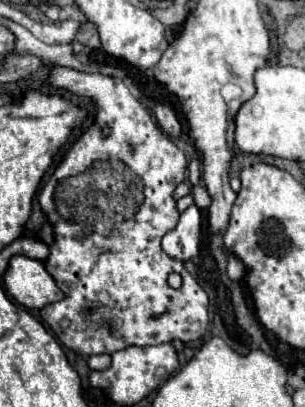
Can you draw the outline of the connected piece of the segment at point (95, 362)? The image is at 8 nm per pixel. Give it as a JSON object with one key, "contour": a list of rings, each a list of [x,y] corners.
{"contour":[[[108,354],[90,356],[90,360],[88,360],[88,366],[90,366],[92,370],[106,370],[110,364],[112,364],[112,358],[110,358]]]}

